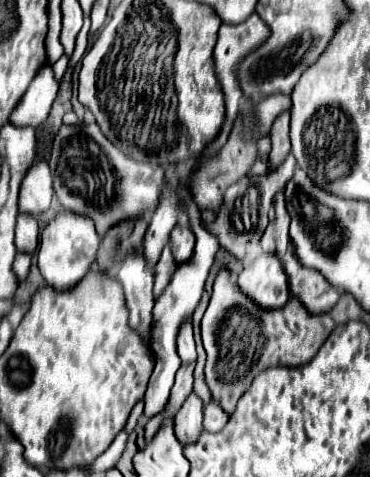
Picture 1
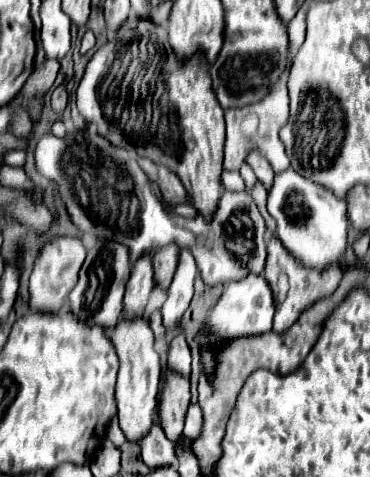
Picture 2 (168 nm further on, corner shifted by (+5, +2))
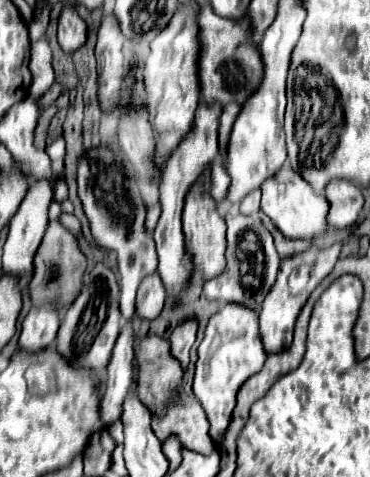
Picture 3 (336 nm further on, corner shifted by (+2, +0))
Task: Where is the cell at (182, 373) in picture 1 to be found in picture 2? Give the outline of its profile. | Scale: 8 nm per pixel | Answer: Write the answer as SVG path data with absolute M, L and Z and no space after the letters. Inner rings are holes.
M176 335L170 341L168 353L170 353L168 365L172 367L172 371L176 371L188 379L190 377L190 349L188 349L188 343L184 341L184 335Z

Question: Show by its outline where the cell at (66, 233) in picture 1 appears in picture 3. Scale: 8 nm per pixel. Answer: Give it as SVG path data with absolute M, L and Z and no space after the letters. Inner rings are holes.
M45 305L45 307L35 307L29 311L21 325L21 335L17 341L17 347L27 353L37 353L55 341L59 329L59 313L55 305Z

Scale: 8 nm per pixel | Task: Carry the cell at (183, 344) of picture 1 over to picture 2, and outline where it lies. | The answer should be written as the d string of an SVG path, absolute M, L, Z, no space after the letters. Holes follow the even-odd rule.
M182 247L180 249L180 263L174 273L174 281L168 289L168 299L162 305L162 317L164 317L164 327L168 331L178 331L182 315L186 313L192 293L194 293L194 279L196 279L198 267L194 263L192 253Z

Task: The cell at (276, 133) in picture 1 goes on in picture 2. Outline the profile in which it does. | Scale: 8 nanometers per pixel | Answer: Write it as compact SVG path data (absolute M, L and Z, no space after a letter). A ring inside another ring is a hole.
M256 181L256 185L252 187L252 197L254 197L254 201L256 201L256 205L258 205L258 209L260 209L262 217L266 219L266 215L268 215L268 209L266 209L266 199L268 199L268 191L266 191L266 187L264 187L264 185L260 185L260 183Z

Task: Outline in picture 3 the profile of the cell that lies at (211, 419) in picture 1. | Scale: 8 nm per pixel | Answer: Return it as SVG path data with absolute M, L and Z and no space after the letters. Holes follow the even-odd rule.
M181 395L179 403L177 397L173 397L167 403L165 415L153 415L151 417L151 427L153 433L157 435L159 443L165 441L165 437L177 437L183 449L201 453L201 455L211 455L215 451L213 441L209 439L209 425L207 417L203 413L203 407L199 401Z

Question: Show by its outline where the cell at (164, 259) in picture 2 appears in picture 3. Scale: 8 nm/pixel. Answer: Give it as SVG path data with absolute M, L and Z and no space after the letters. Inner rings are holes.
M153 273L151 277L145 277L143 283L139 285L135 313L139 319L153 321L161 315L163 303L165 303L165 287L161 283L159 273Z

